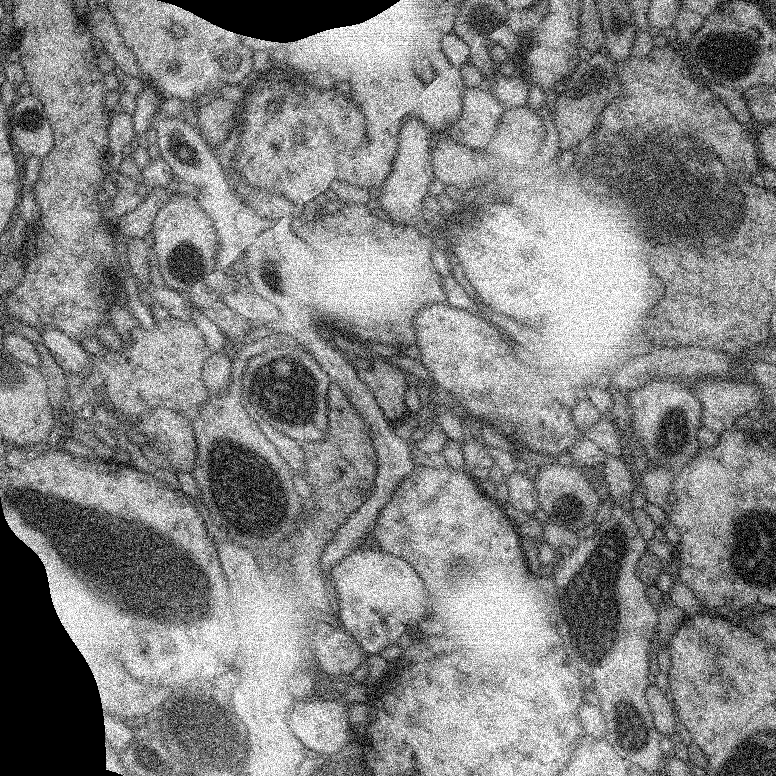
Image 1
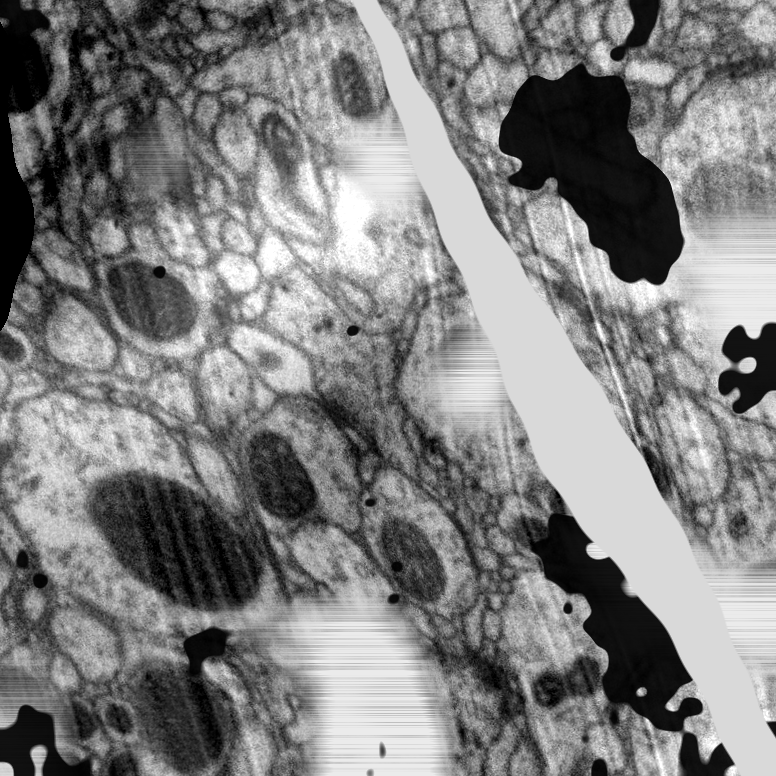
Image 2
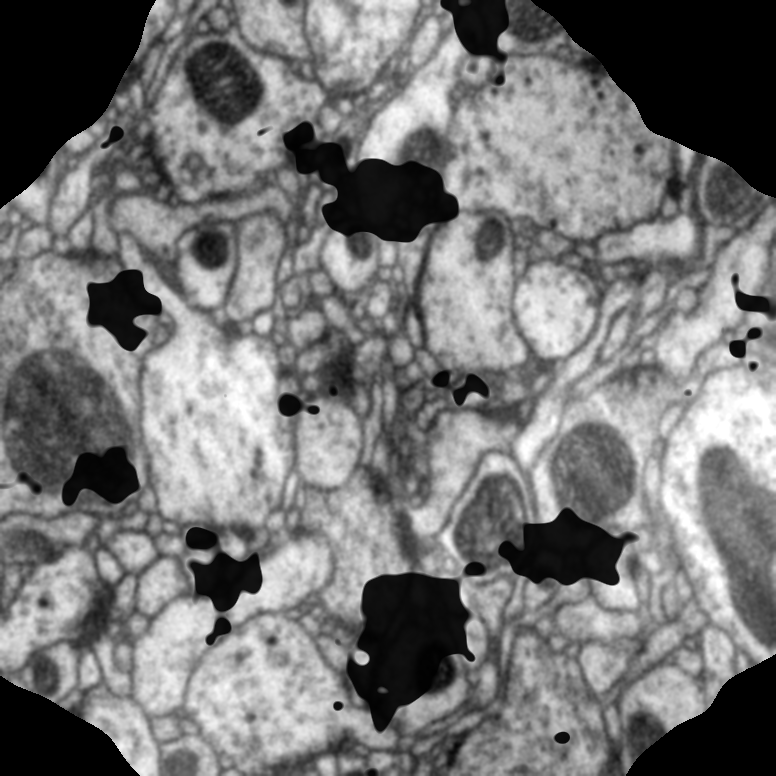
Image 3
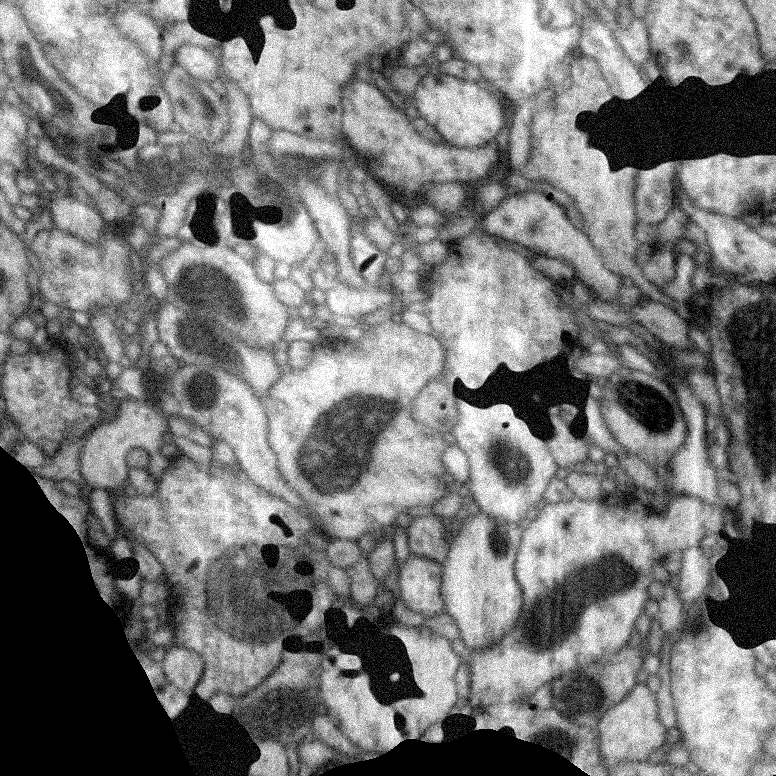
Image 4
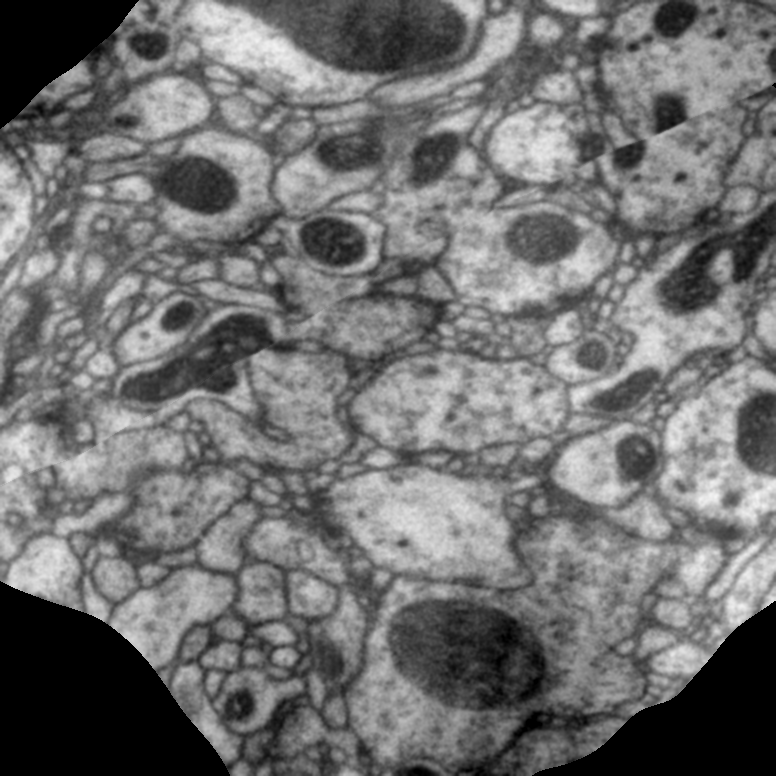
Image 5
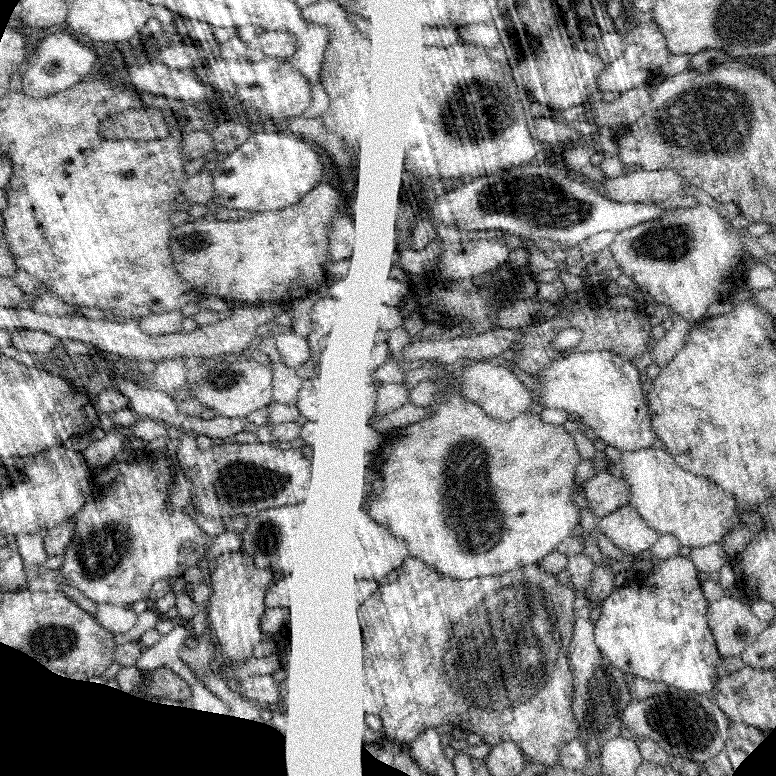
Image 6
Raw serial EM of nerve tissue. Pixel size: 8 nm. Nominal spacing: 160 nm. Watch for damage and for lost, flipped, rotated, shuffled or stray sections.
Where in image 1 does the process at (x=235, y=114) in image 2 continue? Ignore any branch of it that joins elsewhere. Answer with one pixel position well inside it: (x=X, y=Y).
(x=187, y=242)

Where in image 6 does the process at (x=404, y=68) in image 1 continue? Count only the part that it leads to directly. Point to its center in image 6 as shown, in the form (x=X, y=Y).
(x=671, y=500)

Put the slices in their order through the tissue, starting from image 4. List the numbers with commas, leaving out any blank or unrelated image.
4, 6, 3, 1, 5, 2

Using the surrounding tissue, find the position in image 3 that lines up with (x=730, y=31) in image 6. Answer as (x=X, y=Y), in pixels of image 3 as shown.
(x=637, y=740)

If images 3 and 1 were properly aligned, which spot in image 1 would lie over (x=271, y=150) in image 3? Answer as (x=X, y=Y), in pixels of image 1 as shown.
(x=700, y=528)

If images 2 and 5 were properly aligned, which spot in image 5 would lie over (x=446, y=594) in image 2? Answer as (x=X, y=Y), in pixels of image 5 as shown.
(x=574, y=251)

